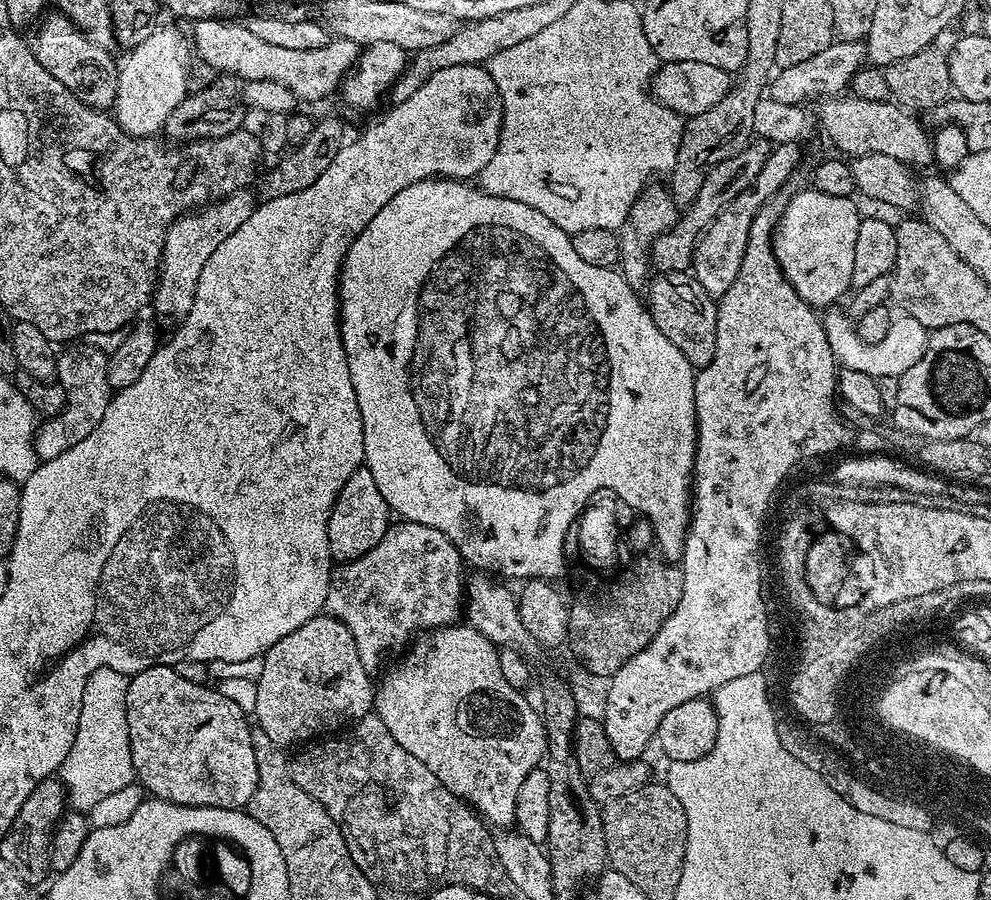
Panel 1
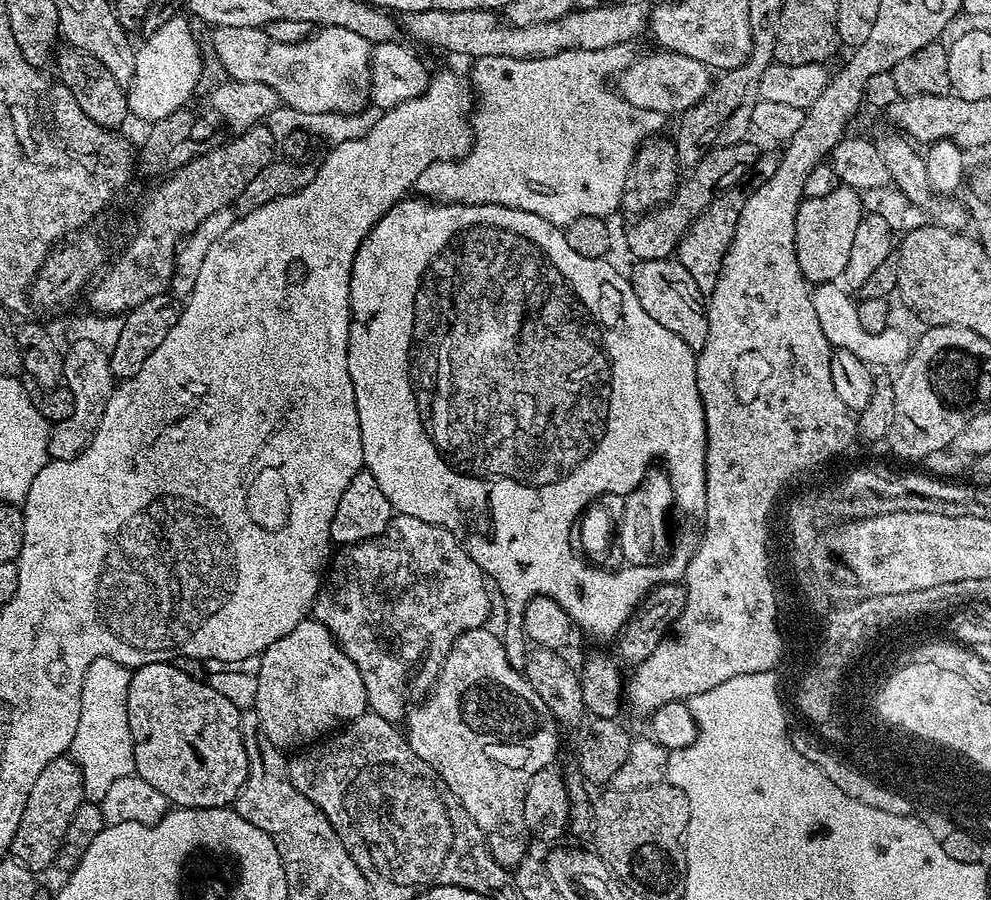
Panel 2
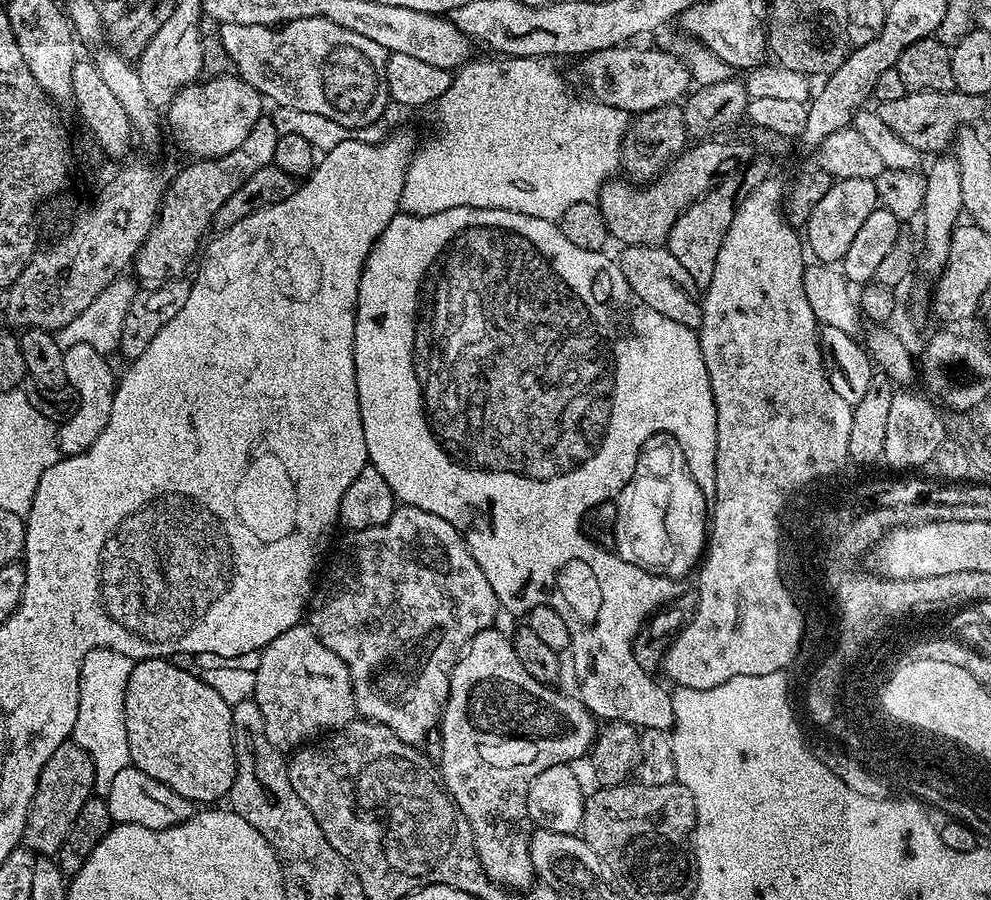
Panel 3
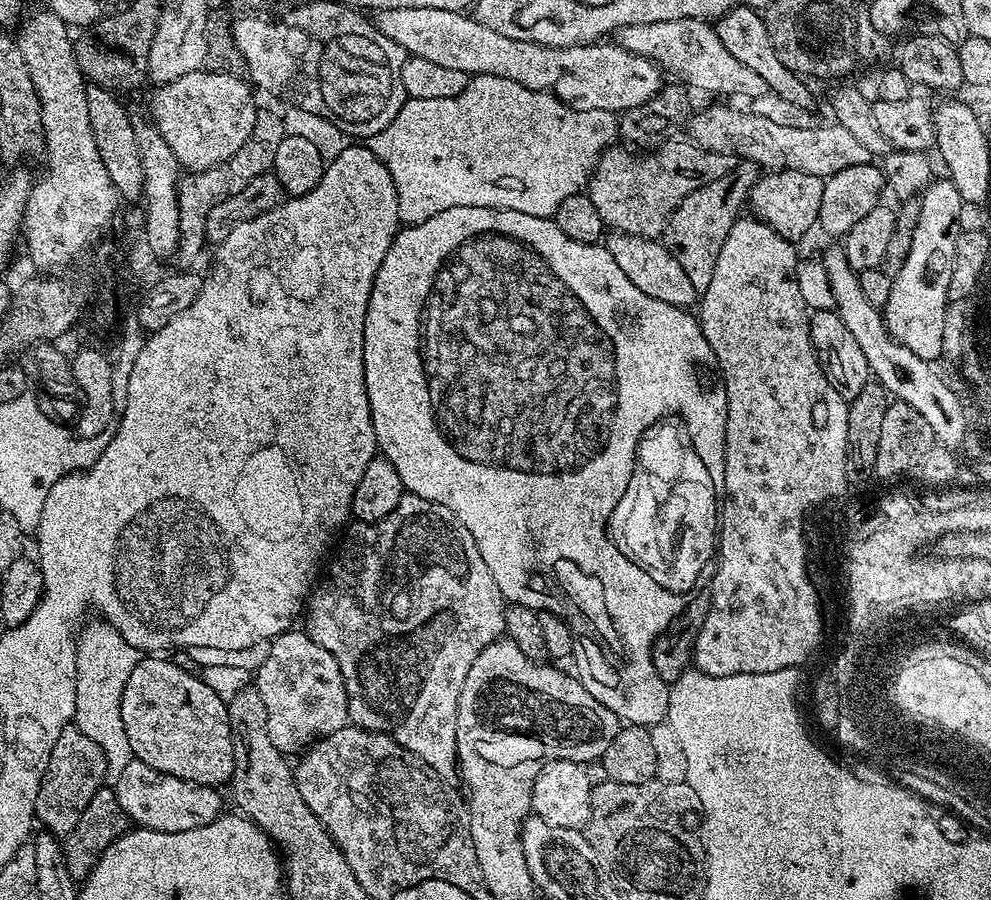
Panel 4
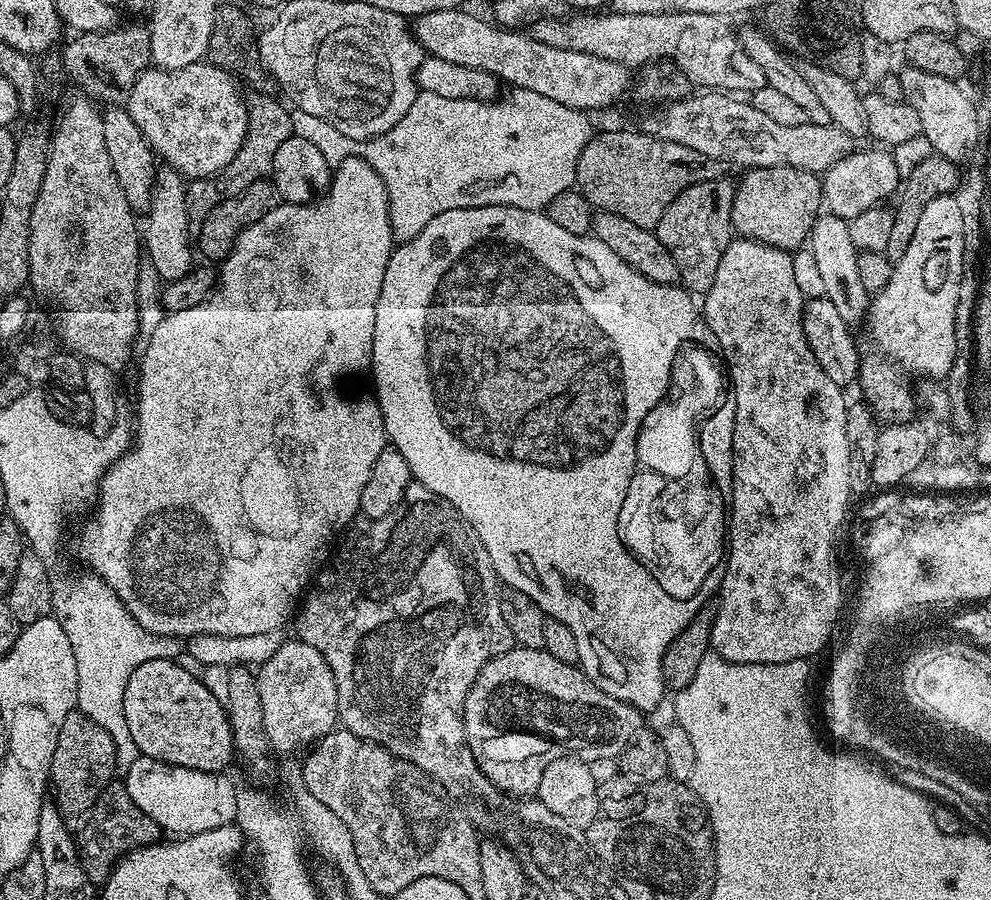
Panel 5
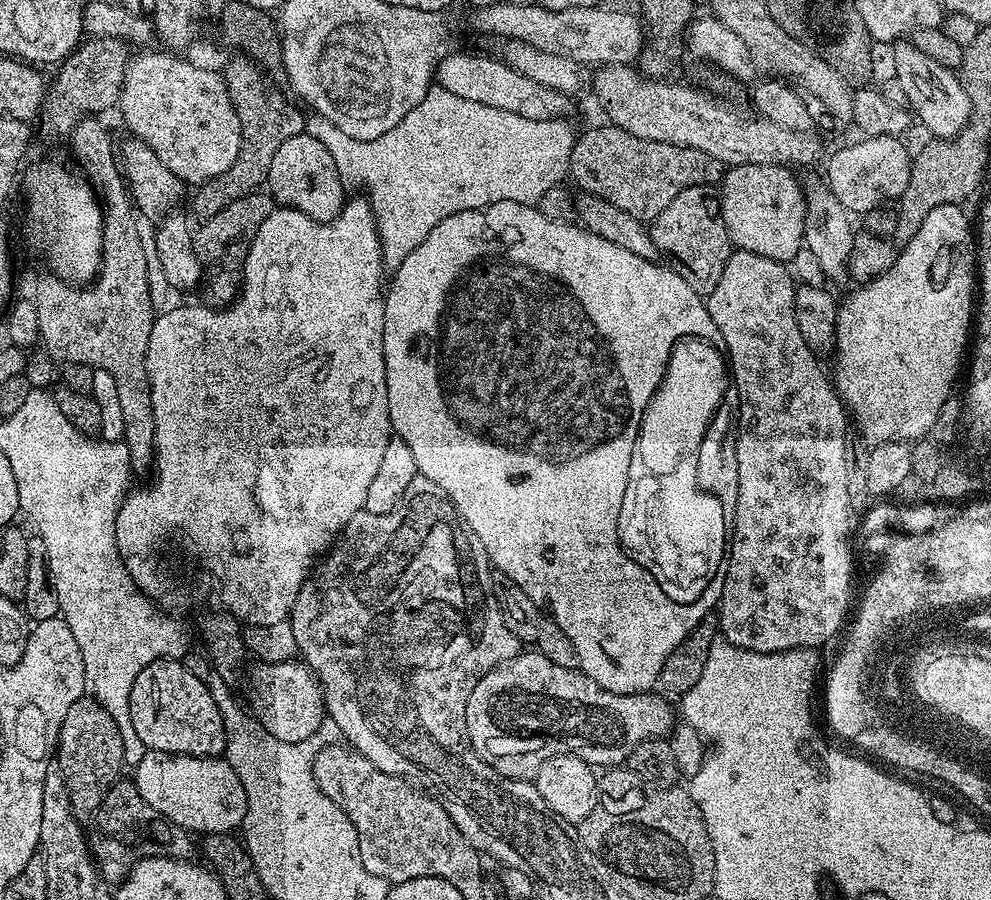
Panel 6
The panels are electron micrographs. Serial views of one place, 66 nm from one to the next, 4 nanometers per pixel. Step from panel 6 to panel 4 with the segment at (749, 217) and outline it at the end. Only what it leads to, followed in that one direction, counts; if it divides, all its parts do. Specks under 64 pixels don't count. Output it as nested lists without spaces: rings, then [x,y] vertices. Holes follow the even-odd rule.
[[[781,168],[765,171],[750,193],[751,215],[773,228],[778,234],[782,234],[782,238],[800,242],[812,227],[817,227],[822,210],[824,182],[825,177],[802,174],[802,170]]]

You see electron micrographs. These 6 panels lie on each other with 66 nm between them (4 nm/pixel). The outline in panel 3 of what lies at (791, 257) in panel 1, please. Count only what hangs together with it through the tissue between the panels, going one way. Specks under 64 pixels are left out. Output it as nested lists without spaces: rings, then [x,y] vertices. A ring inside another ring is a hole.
[[[846,178],[836,180],[826,190],[826,195],[822,197],[822,202],[814,206],[806,225],[806,248],[812,252],[817,261],[835,265],[843,261],[846,250],[850,250],[850,241],[854,239],[854,234],[862,227],[862,222],[870,218],[870,214],[878,206],[876,199],[876,181],[866,178]]]

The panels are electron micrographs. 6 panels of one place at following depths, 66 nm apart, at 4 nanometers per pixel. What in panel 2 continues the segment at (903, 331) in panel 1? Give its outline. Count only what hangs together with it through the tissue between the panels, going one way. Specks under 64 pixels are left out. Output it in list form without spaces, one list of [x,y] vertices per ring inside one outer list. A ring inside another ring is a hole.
[[[836,282],[817,284],[812,288],[812,301],[814,310],[818,313],[818,322],[822,322],[822,334],[826,334],[833,349],[850,350],[854,358],[880,370],[895,369],[897,365],[907,360],[912,354],[913,337],[911,335],[908,337],[904,332],[896,333],[895,330],[882,334],[870,334],[862,330],[862,326],[858,323],[857,301],[851,300],[848,296],[851,296],[849,289]]]

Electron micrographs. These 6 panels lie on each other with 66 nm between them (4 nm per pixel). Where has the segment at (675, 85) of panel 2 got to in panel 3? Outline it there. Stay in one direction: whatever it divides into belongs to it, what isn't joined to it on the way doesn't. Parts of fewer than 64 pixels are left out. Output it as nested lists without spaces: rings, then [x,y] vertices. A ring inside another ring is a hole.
[[[636,46],[607,48],[583,57],[584,84],[592,91],[589,92],[591,99],[629,114],[639,114],[676,104],[689,95],[694,81],[679,56],[673,56],[665,49],[663,52],[660,48],[632,47]]]

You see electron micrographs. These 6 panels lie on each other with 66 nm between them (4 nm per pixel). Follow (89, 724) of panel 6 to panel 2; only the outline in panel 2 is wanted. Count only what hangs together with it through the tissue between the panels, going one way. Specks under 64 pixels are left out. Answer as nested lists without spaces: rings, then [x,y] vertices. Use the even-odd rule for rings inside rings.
[[[67,755],[59,756],[54,762],[50,762],[50,766],[46,766],[46,770],[42,770],[42,774],[38,774],[38,778],[34,782],[34,787],[30,789],[30,798],[26,798],[26,810],[22,810],[22,822],[18,822],[18,830],[14,830],[14,838],[10,849],[11,855],[21,864],[26,866],[33,874],[40,874],[43,868],[52,868],[56,863],[56,855],[62,846],[62,838],[66,838],[66,829],[70,826],[70,818],[74,818],[74,814],[78,810],[78,806],[85,803],[84,783],[80,780],[80,770],[75,760]]]

